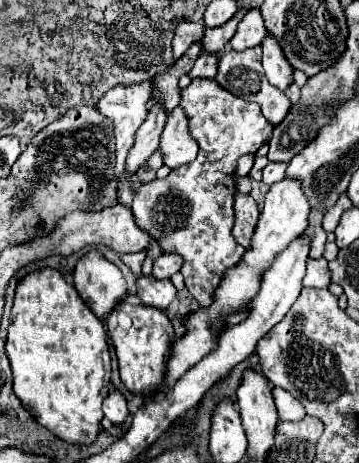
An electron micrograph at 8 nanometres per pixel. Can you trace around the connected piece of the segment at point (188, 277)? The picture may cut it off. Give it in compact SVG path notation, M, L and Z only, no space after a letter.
M193 79L193 83L181 91L181 107L189 117L191 135L199 143L199 155L189 165L173 169L165 179L155 179L151 183L145 183L137 191L131 209L137 225L147 233L151 233L151 237L163 247L165 253L179 253L185 259L181 269L185 285L191 291L191 295L199 301L199 305L207 307L213 301L213 291L217 289L223 273L231 265L237 265L245 253L245 249L231 235L235 221L233 197L237 193L235 187L237 161L239 157L255 153L263 143L267 143L273 125L263 117L259 105L235 97L221 85L215 85L215 79Z

